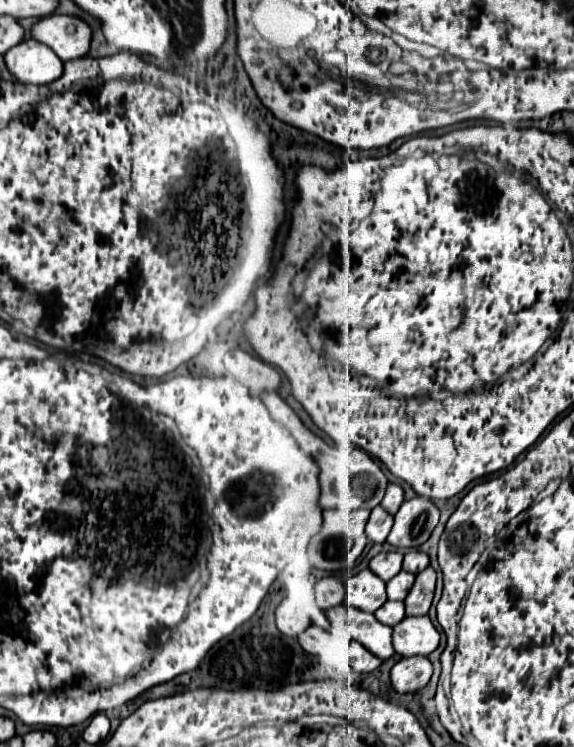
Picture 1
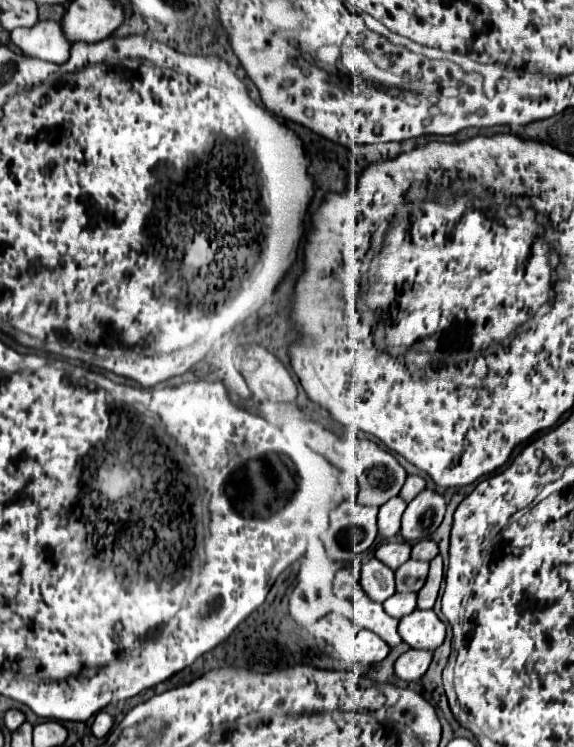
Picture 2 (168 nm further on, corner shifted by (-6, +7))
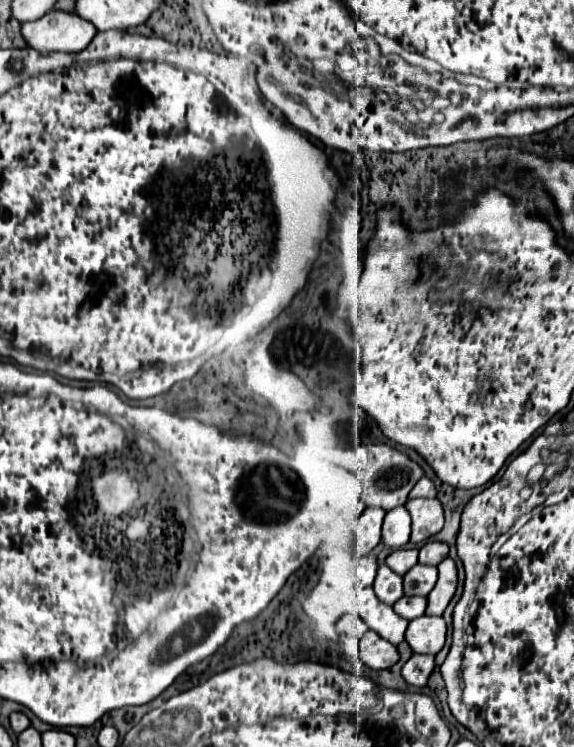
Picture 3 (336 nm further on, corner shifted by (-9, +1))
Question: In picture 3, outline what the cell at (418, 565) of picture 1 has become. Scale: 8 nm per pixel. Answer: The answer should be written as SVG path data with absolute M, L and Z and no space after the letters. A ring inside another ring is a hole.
M427 542L419 550L419 562L437 566L443 558L447 558L447 554L449 554L449 546L447 544L443 544L443 542Z

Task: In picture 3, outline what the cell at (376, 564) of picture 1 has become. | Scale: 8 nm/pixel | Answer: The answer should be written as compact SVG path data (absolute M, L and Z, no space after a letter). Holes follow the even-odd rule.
M399 548L399 550L393 550L385 564L399 576L403 576L407 570L411 570L415 564L417 564L417 548Z

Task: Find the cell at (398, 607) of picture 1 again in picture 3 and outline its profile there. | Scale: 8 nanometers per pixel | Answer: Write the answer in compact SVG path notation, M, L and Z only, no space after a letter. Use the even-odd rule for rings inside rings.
M403 596L393 604L393 610L405 620L413 620L425 614L425 606L427 606L427 600L423 596L411 596L411 598Z

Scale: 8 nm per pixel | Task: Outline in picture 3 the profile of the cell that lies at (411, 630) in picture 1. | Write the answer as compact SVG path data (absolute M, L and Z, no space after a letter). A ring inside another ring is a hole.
M419 616L409 622L405 640L417 654L437 654L445 646L447 624L439 616Z

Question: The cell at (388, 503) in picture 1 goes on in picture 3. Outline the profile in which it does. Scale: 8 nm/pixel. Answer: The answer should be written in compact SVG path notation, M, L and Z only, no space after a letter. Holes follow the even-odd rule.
M423 476L423 478L413 486L413 490L409 492L409 498L419 498L419 496L423 496L423 498L433 498L435 494L437 494L437 490L435 490L433 482Z

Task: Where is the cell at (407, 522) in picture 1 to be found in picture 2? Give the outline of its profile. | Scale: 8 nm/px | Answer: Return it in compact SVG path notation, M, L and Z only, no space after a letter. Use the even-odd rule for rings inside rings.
M422 490L406 508L402 516L402 538L406 542L416 542L430 538L444 518L446 502L434 490Z

